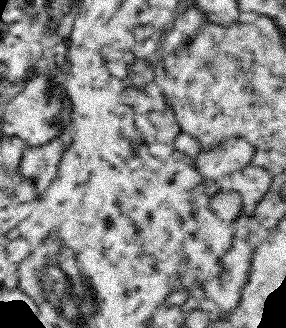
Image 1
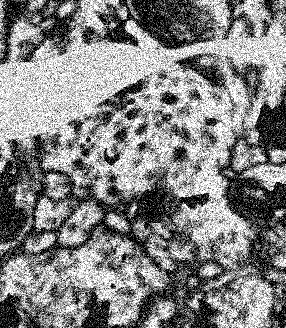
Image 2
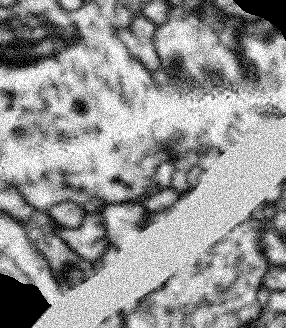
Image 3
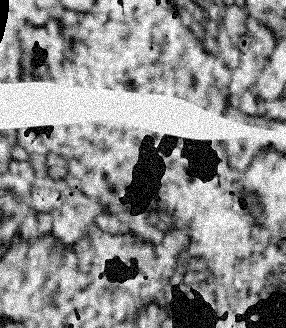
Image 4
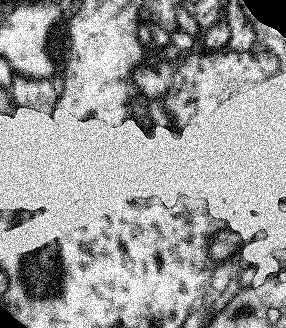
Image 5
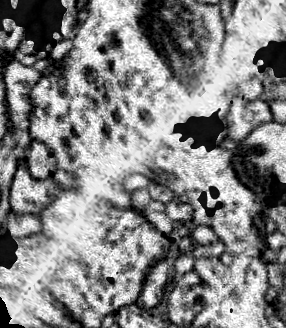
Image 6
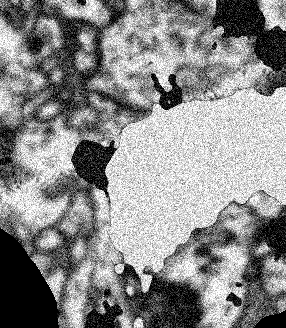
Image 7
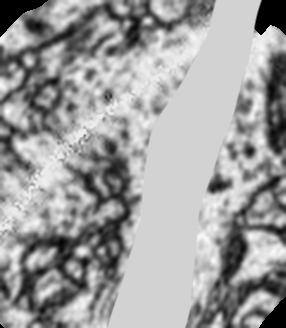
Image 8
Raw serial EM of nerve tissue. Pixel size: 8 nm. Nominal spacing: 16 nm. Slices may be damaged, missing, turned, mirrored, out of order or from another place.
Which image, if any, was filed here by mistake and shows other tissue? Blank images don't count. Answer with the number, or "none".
none

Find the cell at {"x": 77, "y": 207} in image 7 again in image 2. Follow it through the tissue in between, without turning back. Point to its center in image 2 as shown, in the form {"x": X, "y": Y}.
{"x": 247, "y": 154}

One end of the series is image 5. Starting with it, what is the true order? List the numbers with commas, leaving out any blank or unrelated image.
5, 8, 4, 1, 3, 6, 2, 7

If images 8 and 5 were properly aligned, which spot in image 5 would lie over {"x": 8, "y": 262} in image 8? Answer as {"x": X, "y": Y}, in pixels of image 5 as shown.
{"x": 241, "y": 30}

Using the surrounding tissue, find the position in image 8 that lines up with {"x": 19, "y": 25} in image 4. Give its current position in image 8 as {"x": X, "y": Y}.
{"x": 101, "y": 4}

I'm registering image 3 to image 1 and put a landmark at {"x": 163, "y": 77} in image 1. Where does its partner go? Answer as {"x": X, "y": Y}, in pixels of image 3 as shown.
{"x": 251, "y": 225}

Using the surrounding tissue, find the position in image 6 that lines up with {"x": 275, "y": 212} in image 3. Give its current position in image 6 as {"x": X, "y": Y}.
{"x": 188, "y": 251}

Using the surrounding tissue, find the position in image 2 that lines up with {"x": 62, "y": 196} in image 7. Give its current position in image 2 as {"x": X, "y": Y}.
{"x": 248, "y": 176}

